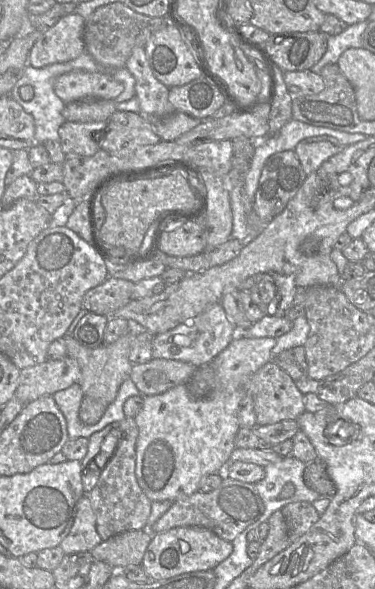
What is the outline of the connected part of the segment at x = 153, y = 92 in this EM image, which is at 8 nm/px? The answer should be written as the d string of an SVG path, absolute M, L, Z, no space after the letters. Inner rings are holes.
M134 47L125 67L135 78L135 96L144 117L166 117L176 110L169 102L169 88L153 75L144 47Z

